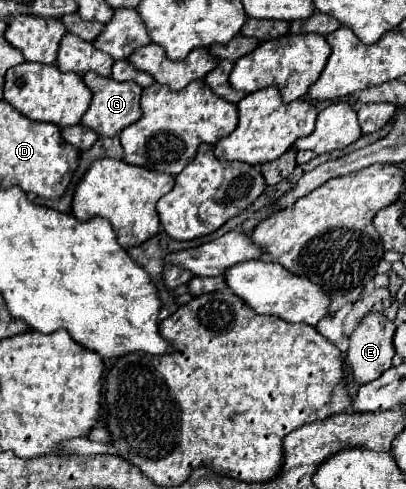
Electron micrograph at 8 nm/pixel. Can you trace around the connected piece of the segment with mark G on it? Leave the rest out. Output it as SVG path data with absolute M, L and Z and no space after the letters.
M87 72L83 76L83 82L93 92L93 98L91 98L89 110L81 118L81 126L95 130L99 136L117 136L121 134L123 128L127 128L129 124L141 118L141 108L139 108L141 88L135 82L121 84L121 82L115 82L113 78L101 78L99 74L93 74L93 72Z

